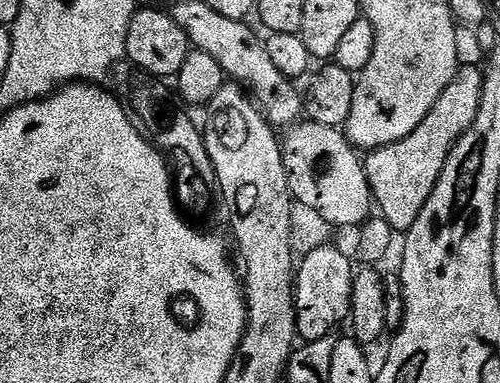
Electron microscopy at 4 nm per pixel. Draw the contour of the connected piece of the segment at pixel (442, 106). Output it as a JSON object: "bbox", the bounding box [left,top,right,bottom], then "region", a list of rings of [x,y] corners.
{"bbox":[364,66,484,232],"region":[[[461,66],[453,77],[453,82],[447,84],[447,88],[443,88],[439,100],[435,100],[431,112],[427,112],[427,116],[421,121],[419,128],[415,128],[415,132],[411,132],[403,140],[368,151],[364,164],[369,187],[373,189],[375,206],[380,217],[385,218],[395,232],[407,232],[413,227],[415,220],[419,220],[419,212],[423,212],[431,192],[435,192],[435,184],[447,164],[449,153],[467,132],[467,128],[471,128],[471,124],[477,119],[484,83],[484,73],[478,67]]]}

